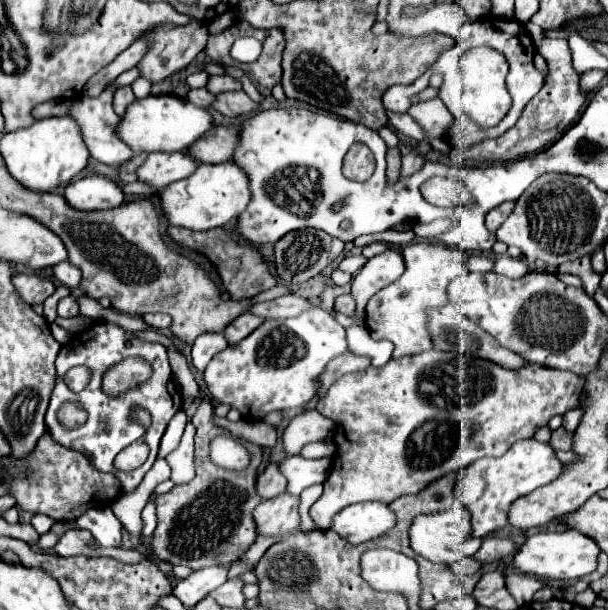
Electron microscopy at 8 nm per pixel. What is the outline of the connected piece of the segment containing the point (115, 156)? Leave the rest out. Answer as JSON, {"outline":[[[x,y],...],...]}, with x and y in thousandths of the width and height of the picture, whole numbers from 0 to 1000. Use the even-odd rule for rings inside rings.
{"outline":[[[183,138],[179,144],[173,144],[173,151],[166,151],[166,157],[160,161],[127,161],[113,180],[117,193],[127,197],[127,203],[133,207],[137,213],[137,230],[146,243],[146,252],[153,262],[160,266],[169,266],[169,269],[179,269],[179,272],[199,272],[199,269],[209,269],[219,256],[222,256],[222,246],[215,239],[209,239],[196,223],[192,223],[192,203],[196,203],[196,190],[189,187],[186,180],[186,154],[189,154],[189,141]]]}

